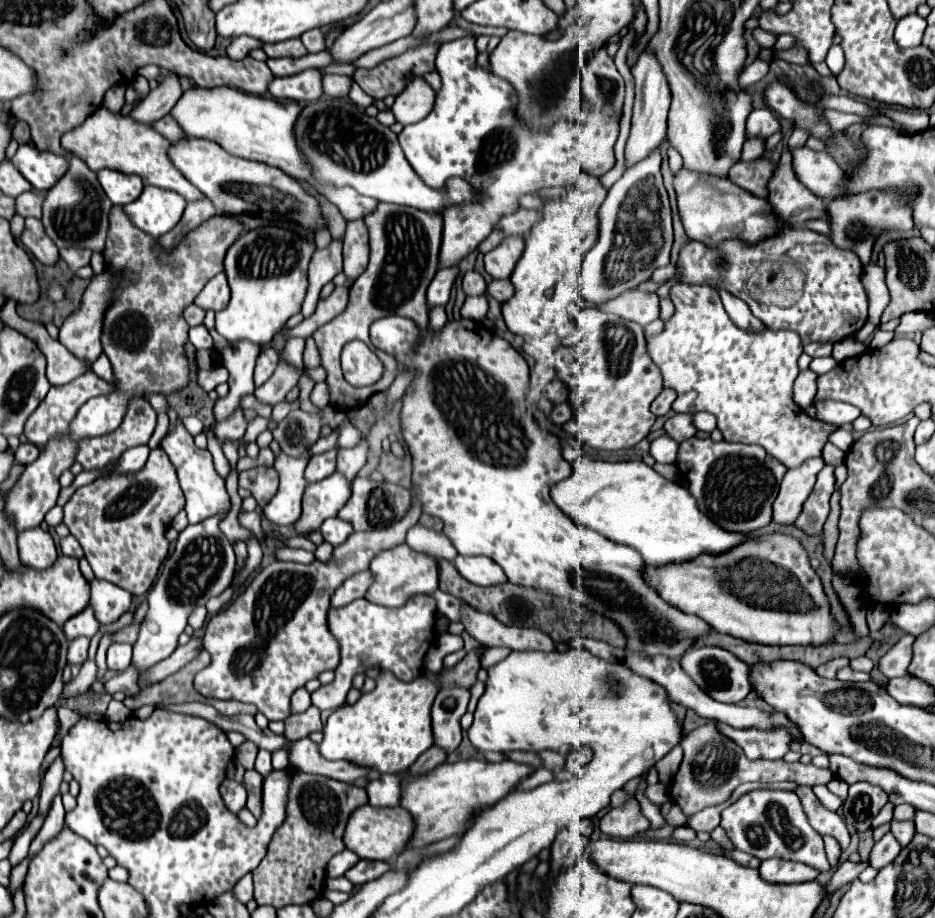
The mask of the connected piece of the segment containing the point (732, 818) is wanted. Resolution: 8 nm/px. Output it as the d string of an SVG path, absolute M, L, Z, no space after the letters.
M751 790L737 802L723 810L721 826L737 850L747 852L759 860L765 858L787 858L817 868L819 872L829 870L829 862L823 848L823 838L811 828L801 802L795 792L787 790Z

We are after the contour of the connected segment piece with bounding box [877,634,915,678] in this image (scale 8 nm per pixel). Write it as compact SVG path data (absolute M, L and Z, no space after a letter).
M905 634L901 636L891 648L889 652L879 660L879 670L881 674L885 674L887 678L895 678L895 676L905 676L907 674L907 666L911 662L911 644L913 644L913 636Z

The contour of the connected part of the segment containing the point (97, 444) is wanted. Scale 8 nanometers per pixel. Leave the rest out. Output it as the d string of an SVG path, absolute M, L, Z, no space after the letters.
M133 396L129 400L127 414L125 414L125 420L119 426L119 430L117 432L111 432L107 436L99 436L99 438L83 438L83 440L79 440L75 460L83 466L83 470L101 470L101 468L113 464L115 460L119 460L119 456L125 450L129 450L131 446L147 444L149 438L151 438L151 434L153 434L153 430L155 430L155 424L157 424L157 412L153 410L153 406L145 398Z

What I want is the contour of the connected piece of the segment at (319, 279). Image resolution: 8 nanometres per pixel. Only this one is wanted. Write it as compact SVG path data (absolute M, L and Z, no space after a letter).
M331 242L329 248L317 250L309 264L309 288L301 306L301 314L307 318L315 312L321 288L331 282L343 270L341 262L341 242Z

